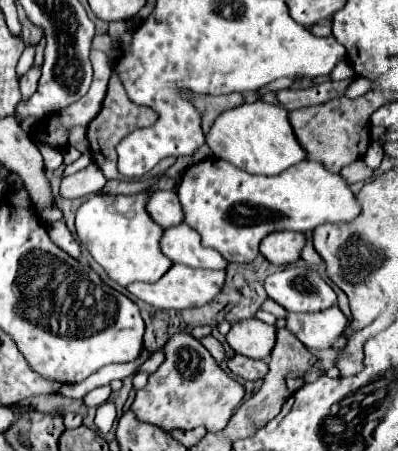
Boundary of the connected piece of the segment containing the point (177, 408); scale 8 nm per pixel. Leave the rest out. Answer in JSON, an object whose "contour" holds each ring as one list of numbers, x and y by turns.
{"contour":[[187,332,173,334,163,346,163,352,163,364,149,376,147,386,135,394,131,404,135,416,143,422,153,422,165,432,171,428,193,430,197,426,205,426,211,432,227,428,237,404,245,396,243,384,221,370,203,344]]}

